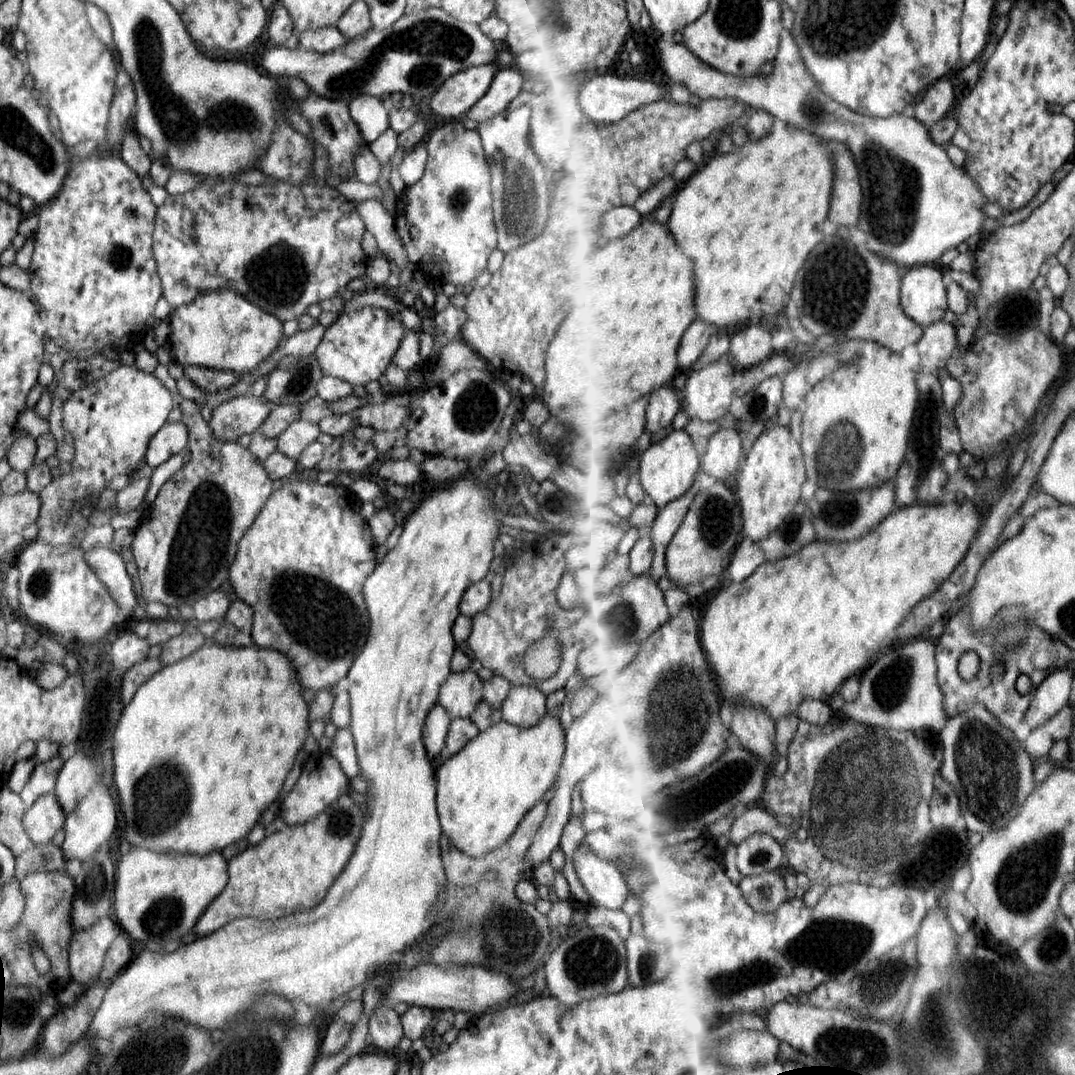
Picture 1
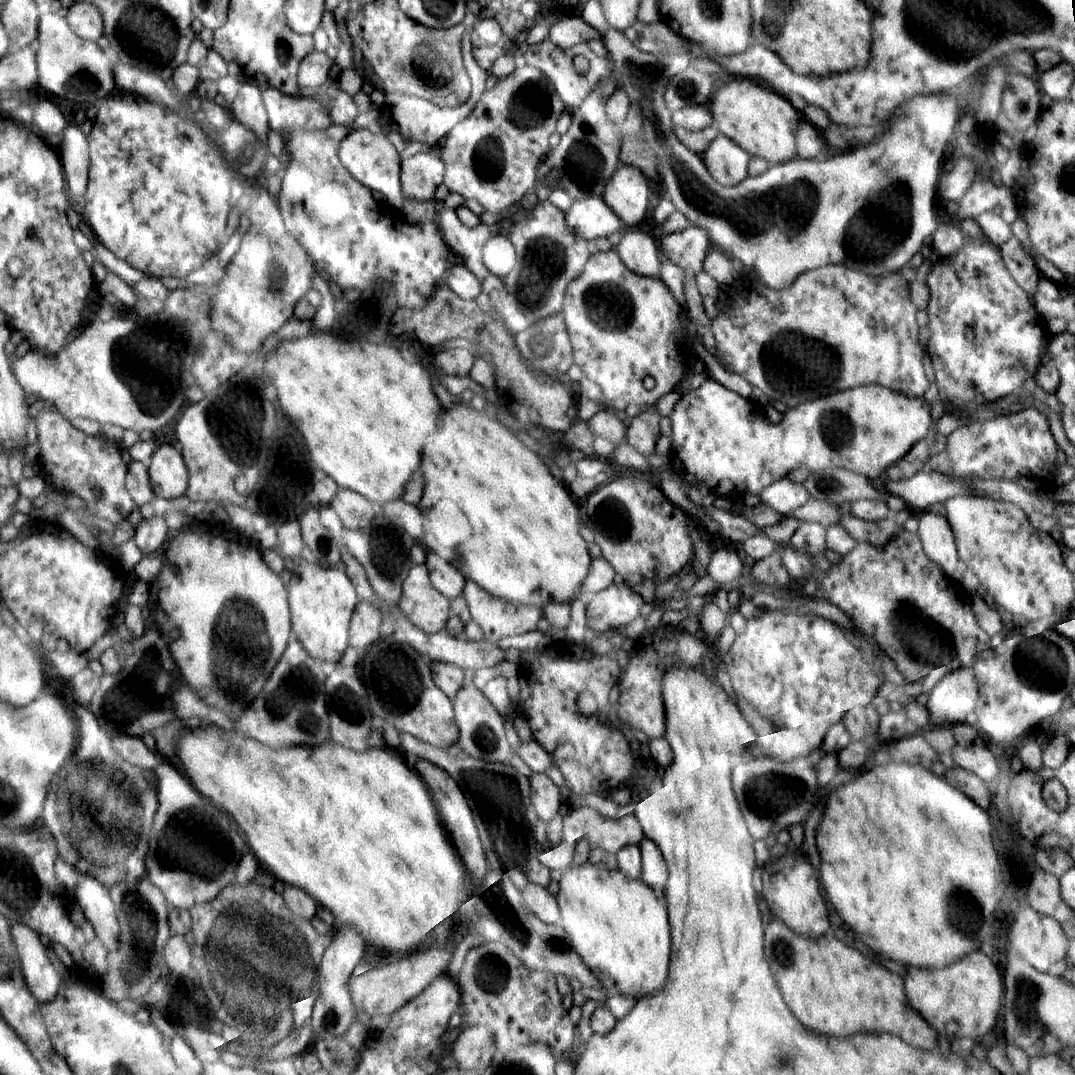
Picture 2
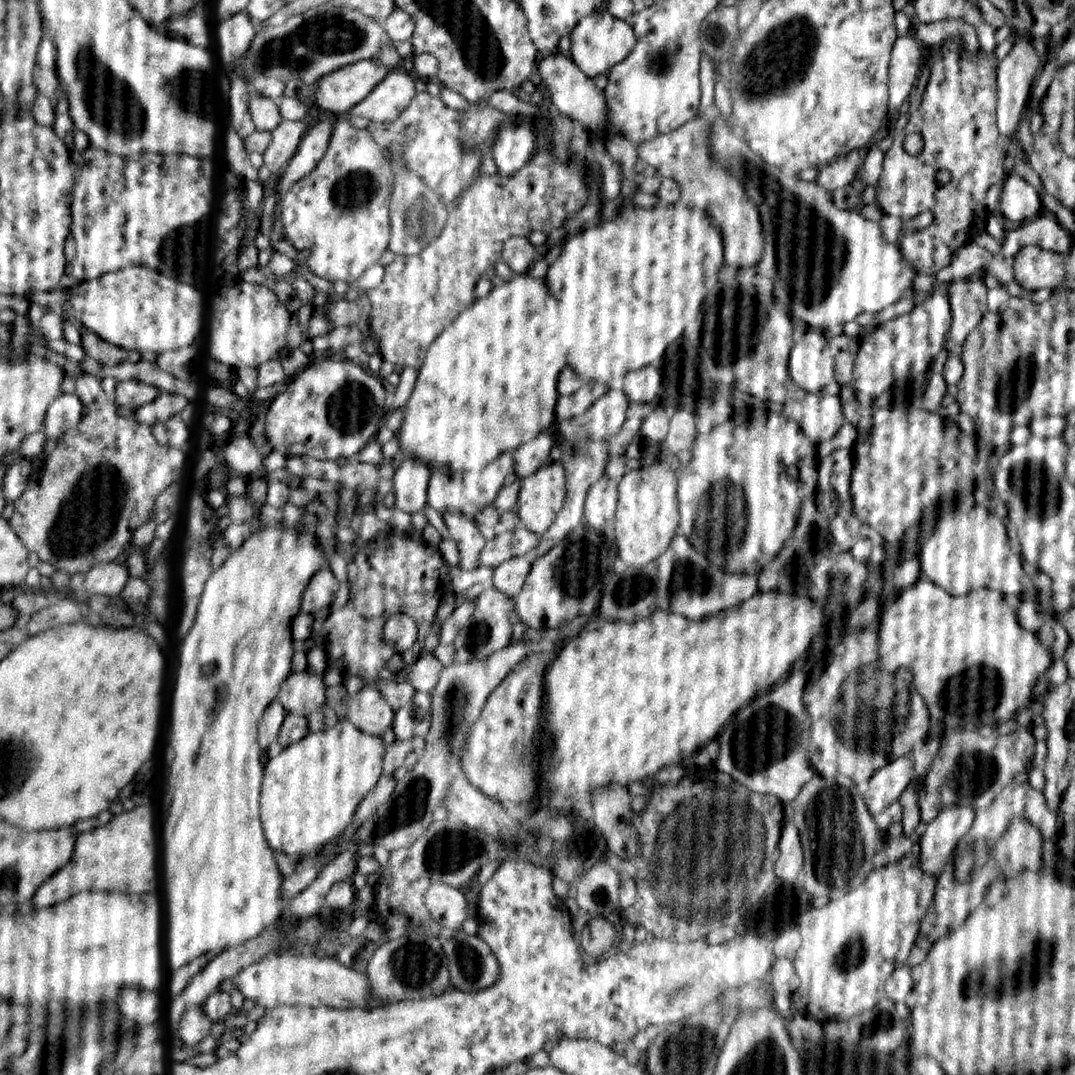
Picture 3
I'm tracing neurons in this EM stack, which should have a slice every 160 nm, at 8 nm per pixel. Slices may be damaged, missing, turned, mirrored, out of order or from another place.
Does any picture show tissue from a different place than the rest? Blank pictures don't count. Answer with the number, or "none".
none

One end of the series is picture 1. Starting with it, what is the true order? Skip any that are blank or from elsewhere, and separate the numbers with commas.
1, 3, 2

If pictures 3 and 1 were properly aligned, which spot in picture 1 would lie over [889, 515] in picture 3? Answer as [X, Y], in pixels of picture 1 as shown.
[1016, 446]

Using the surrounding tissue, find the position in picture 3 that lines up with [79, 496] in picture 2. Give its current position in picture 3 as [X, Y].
[901, 391]

